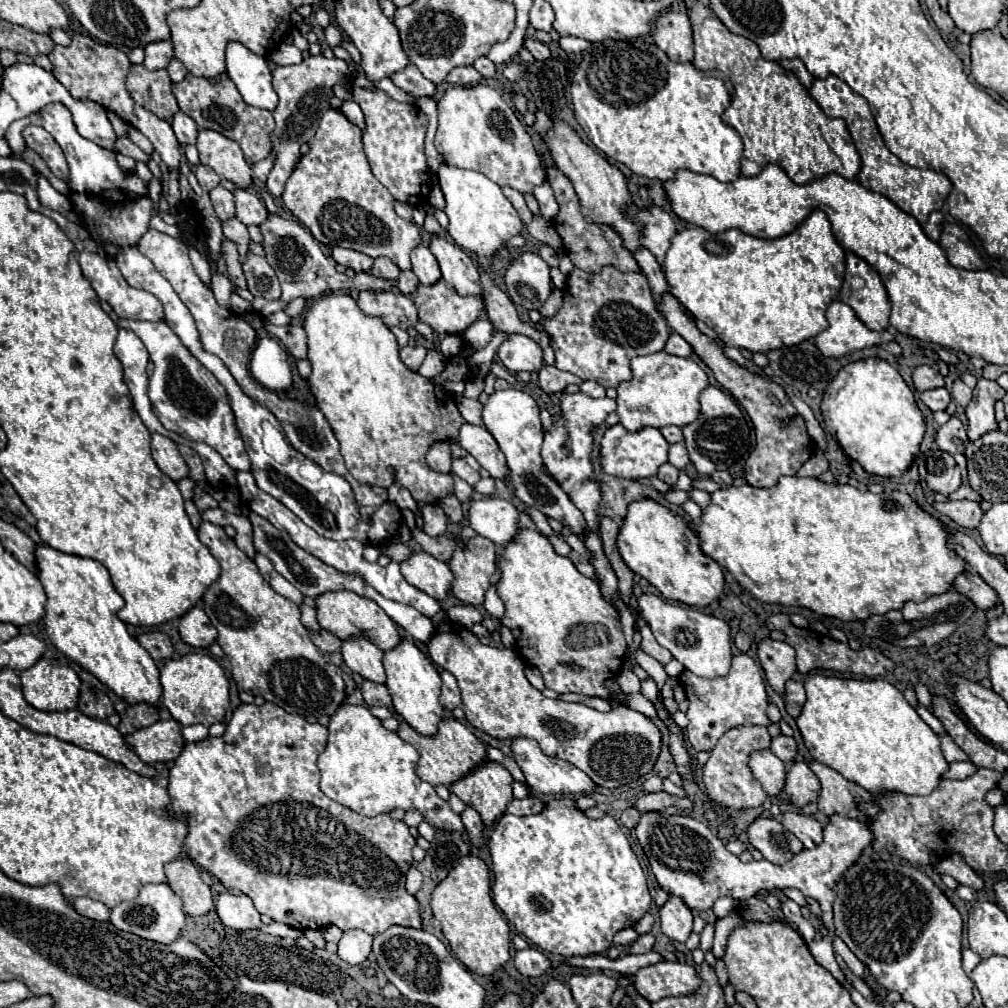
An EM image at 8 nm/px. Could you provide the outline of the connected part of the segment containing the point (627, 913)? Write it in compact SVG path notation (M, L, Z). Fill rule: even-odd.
M572 797L550 799L540 813L530 817L502 815L490 835L488 849L494 863L494 903L520 935L548 953L562 957L604 953L612 947L616 931L634 927L650 911L652 897L646 875L618 821L610 815L588 819Z

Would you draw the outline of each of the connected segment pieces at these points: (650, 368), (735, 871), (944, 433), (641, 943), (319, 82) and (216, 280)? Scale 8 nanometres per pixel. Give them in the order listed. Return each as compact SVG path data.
M666 351L652 353L646 357L632 359L632 379L618 385L618 417L620 425L624 425L628 431L638 431L642 427L666 427L676 425L684 427L692 423L700 415L700 403L698 395L702 389L708 387L708 375L704 369L684 357L668 355Z
M888 791L872 793L872 801L868 803L854 803L856 809L864 815L862 819L842 817L840 813L830 815L828 825L824 827L824 841L814 849L804 849L798 855L794 855L784 865L774 865L766 859L762 861L750 861L742 863L736 855L732 855L724 843L710 831L710 827L702 821L696 821L686 815L670 815L664 817L662 813L650 811L642 813L638 825L636 825L636 837L648 855L648 861L652 865L652 873L662 889L666 889L670 895L678 895L684 899L684 903L694 911L706 911L712 907L712 903L718 897L730 895L736 899L750 899L760 889L772 891L772 889L784 889L794 887L802 891L806 897L812 897L820 903L822 909L822 921L828 925L828 936L818 939L808 945L812 957L818 965L828 969L838 983L844 981L844 971L836 963L832 946L832 939L835 935L833 924L833 902L834 891L832 885L842 877L842 873L860 857L862 849L872 843L874 835L870 829L870 819L876 817L882 807L878 805L884 795L890 795Z
M950 417L950 421L944 423L936 433L936 445L946 453L962 451L964 443L966 443L966 431L958 417Z
M648 933L648 935L640 935L638 937L638 941L636 943L632 943L630 945L630 953L648 953L648 951L652 951L652 947L654 947L654 937Z
M310 55L298 65L276 67L272 71L274 91L280 97L278 107L274 109L276 129L272 133L272 145L274 145L274 151L278 151L278 155L276 155L276 163L268 175L266 185L274 197L280 197L284 191L284 183L292 175L292 171L300 159L300 153L298 153L300 145L314 137L322 113L330 109L330 99L334 97L332 87L340 81L346 81L348 77L350 77L350 69L342 59L336 59L336 57L326 59L324 55L318 55L318 57Z
M212 273L212 279L210 279L210 289L216 297L216 301L230 309L230 295L232 295L232 283L226 275L220 275L220 273Z

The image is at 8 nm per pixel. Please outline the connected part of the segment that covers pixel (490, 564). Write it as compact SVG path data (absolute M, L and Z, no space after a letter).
M486 537L458 539L454 555L450 559L450 571L454 573L452 593L468 605L482 605L484 593L490 587L490 577L496 571L494 543Z

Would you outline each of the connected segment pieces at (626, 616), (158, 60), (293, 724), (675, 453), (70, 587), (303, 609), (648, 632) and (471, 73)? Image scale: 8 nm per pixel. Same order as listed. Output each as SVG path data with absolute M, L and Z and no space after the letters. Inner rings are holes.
M616 597L616 605L620 607L620 621L622 621L622 627L624 627L624 635L626 635L626 643L630 645L632 643L632 633L634 633L634 629L632 629L632 623L634 623L634 617L632 617L632 613L628 611L628 607L622 603L622 599L620 597Z
M166 39L166 41L148 43L148 45L144 47L144 53L146 53L146 59L144 59L144 67L146 67L146 69L150 69L150 71L164 69L164 67L168 65L168 61L174 57L172 41Z
M264 703L262 707L258 705L240 705L224 735L220 737L206 737L202 741L196 743L186 743L180 757L174 761L174 767L170 769L170 783L168 783L168 795L172 799L170 809L180 815L180 813L188 813L188 837L186 837L186 847L188 847L188 855L192 857L194 863L198 863L200 867L204 867L206 871L210 871L226 889L240 889L244 895L248 895L256 909L262 915L272 917L278 923L286 923L294 929L324 929L328 925L336 925L342 931L350 931L350 929L362 929L370 935L378 935L384 933L388 927L392 925L402 925L402 927L414 927L414 929L422 929L422 917L420 917L420 905L416 901L416 897L412 897L406 887L406 873L412 867L414 859L412 859L412 847L416 845L414 837L408 831L408 825L404 821L394 821L388 813L380 813L376 817L364 817L332 799L328 799L318 783L320 783L320 771L316 767L316 759L318 755L324 751L326 747L326 739L328 739L328 729L320 723L308 723L304 717L300 715L290 715L286 713L282 707L274 705L274 703Z
M676 443L676 445L670 445L670 451L668 451L668 463L672 463L674 467L678 469L686 469L686 465L690 463L688 459L688 451L682 443Z
M38 545L34 557L36 571L48 595L44 617L46 631L58 651L80 663L128 703L134 705L146 701L158 705L162 695L158 667L148 651L130 637L126 625L116 617L124 607L124 599L112 587L108 569L94 559L68 555L52 549L50 545Z
M302 603L302 605L300 605L300 613L302 613L302 623L304 623L308 629L312 629L312 631L318 631L318 629L320 629L320 625L318 625L318 621L316 621L316 611L314 611L314 607Z
M647 624L641 627L641 636L641 648L644 652L654 657L656 661L660 661L662 665L668 665L668 663L672 661L672 655L670 655L670 651L668 651L668 649L664 649L662 645L658 645L658 641L652 637L652 630Z
M472 65L456 67L446 77L446 83L450 83L450 85L476 85L480 81L482 81L482 75Z

